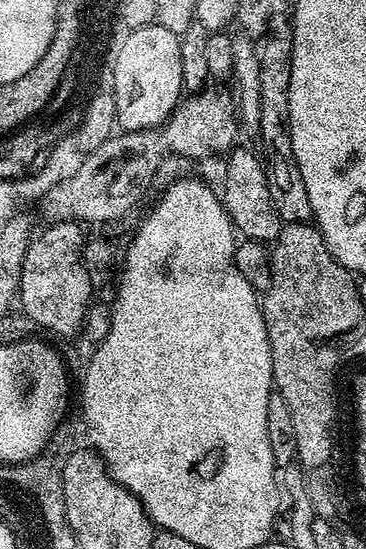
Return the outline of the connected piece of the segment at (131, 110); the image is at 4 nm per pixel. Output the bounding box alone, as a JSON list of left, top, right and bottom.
[114,23,185,131]

